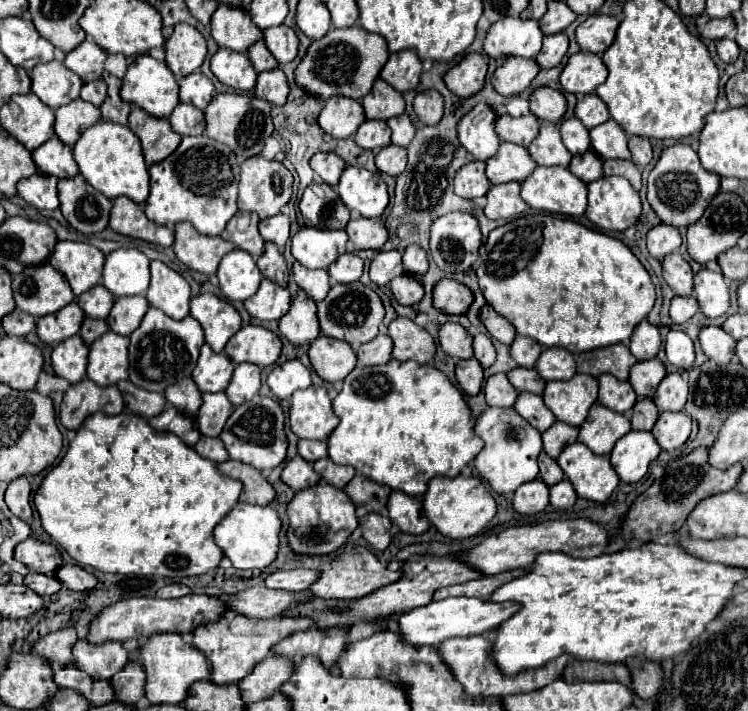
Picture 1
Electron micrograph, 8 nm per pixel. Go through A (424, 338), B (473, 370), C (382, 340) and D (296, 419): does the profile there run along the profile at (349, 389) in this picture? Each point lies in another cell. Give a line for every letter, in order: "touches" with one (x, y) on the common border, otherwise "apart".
A: touches (412, 360)
B: touches (459, 387)
C: touches (373, 364)
D: touches (337, 417)

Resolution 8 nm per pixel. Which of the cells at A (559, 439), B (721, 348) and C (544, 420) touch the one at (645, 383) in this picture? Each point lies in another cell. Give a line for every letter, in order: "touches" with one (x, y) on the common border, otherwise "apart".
A: apart
B: apart
C: apart

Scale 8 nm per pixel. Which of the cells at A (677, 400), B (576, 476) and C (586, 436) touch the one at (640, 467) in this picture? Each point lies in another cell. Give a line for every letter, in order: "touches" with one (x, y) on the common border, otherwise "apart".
A: apart
B: touches (613, 468)
C: touches (618, 439)

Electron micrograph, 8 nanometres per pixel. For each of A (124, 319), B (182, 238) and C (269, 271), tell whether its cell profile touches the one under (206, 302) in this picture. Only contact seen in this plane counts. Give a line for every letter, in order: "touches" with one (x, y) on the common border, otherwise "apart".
A: apart
B: apart
C: apart

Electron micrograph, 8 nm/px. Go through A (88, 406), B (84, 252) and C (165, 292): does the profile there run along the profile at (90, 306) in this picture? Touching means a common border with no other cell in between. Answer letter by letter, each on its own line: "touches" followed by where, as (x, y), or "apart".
A: apart
B: touches (88, 289)
C: apart

